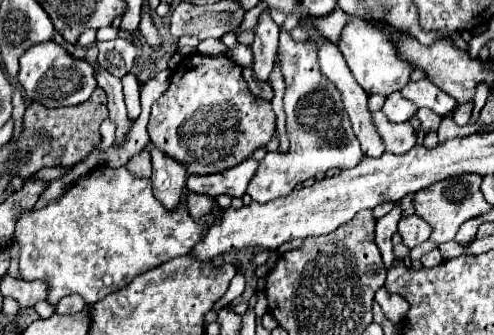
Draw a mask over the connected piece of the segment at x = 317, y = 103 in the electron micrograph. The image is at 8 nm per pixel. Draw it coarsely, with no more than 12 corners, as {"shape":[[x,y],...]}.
{"shape":[[280,31],[290,153],[266,153],[248,195],[292,193],[362,151],[316,43]]}

